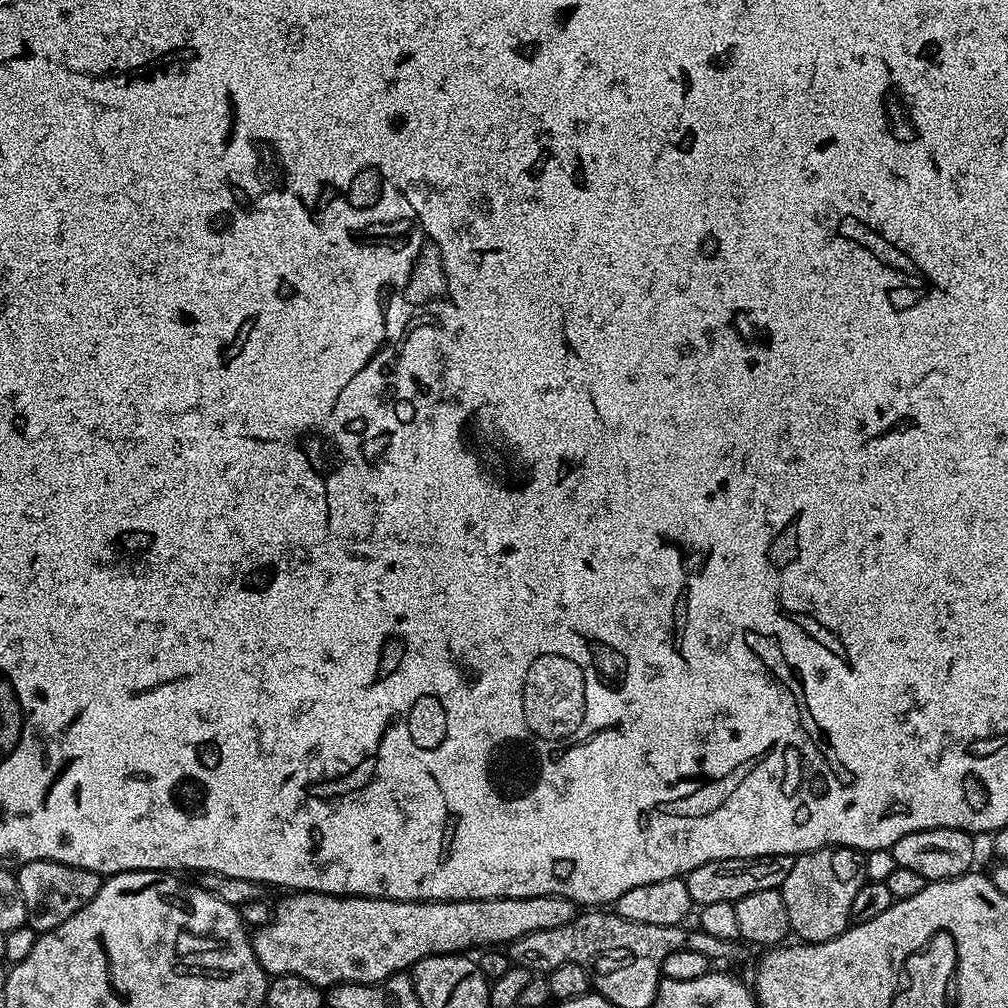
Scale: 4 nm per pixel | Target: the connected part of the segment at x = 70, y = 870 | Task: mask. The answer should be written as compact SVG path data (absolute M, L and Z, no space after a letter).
M31 860L25 864L19 865L15 869L18 878L18 886L22 889L22 898L26 901L26 918L28 919L27 927L32 928L37 934L54 930L54 926L62 926L66 918L71 918L86 906L98 894L102 883L102 877L97 872L82 870L78 866L66 866L62 862L53 860Z

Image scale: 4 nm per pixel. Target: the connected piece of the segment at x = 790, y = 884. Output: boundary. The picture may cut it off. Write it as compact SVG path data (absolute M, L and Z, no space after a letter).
M829 846L813 852L797 855L790 866L790 874L786 874L786 882L782 889L786 902L786 914L790 914L790 929L796 932L801 941L810 944L821 944L841 934L850 927L850 905L858 895L860 887L866 883L864 874L863 851L854 848Z

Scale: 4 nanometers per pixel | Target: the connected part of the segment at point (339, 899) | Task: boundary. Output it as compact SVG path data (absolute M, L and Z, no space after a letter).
M293 891L285 900L280 900L272 908L272 917L263 926L251 933L252 949L258 962L264 967L269 977L297 976L306 978L306 982L314 982L321 990L327 990L333 984L376 984L395 974L411 969L422 958L427 956L446 956L449 954L464 954L468 948L483 949L485 946L507 946L512 941L522 938L526 934L534 934L534 930L554 930L554 926L566 926L578 908L573 901L561 896L535 896L534 898L498 898L497 900L433 900L431 902L417 902L415 900L376 900L372 896L327 896L324 892Z

